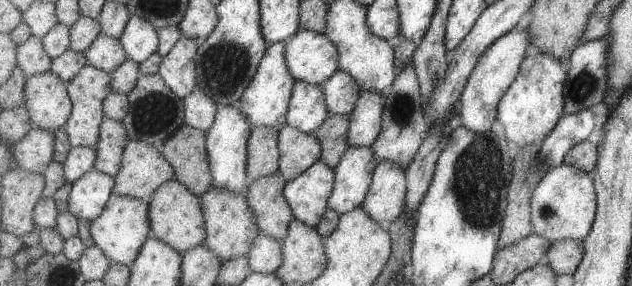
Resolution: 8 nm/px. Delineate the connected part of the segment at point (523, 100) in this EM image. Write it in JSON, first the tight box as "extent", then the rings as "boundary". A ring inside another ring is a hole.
{"extent":[498,54,568,146],"boundary":[[[549,54],[527,57],[518,78],[498,105],[498,121],[504,126],[505,137],[513,146],[540,146],[558,126],[566,111],[568,64]]]}

